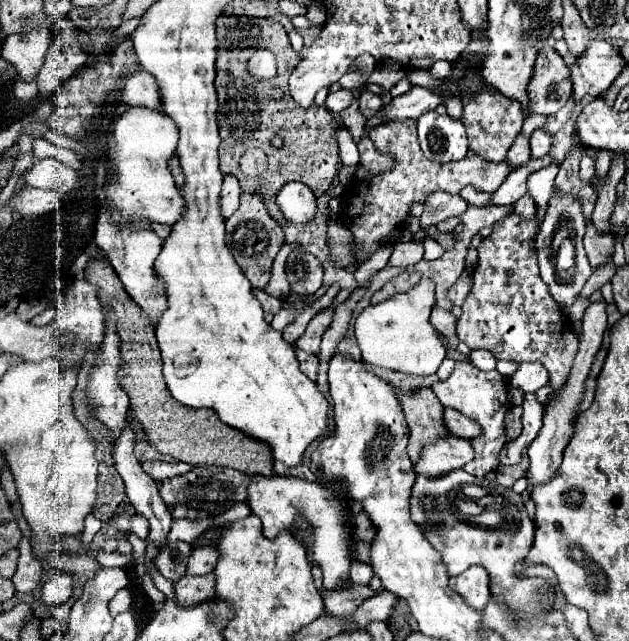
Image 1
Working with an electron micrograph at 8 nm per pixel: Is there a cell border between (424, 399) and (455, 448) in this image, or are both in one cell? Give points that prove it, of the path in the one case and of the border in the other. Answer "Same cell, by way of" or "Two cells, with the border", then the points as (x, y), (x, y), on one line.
Two cells, with the border (414, 464), (416, 464), (419, 461), (422, 451), (428, 445), (431, 445), (432, 443), (439, 441), (440, 439), (451, 436)

